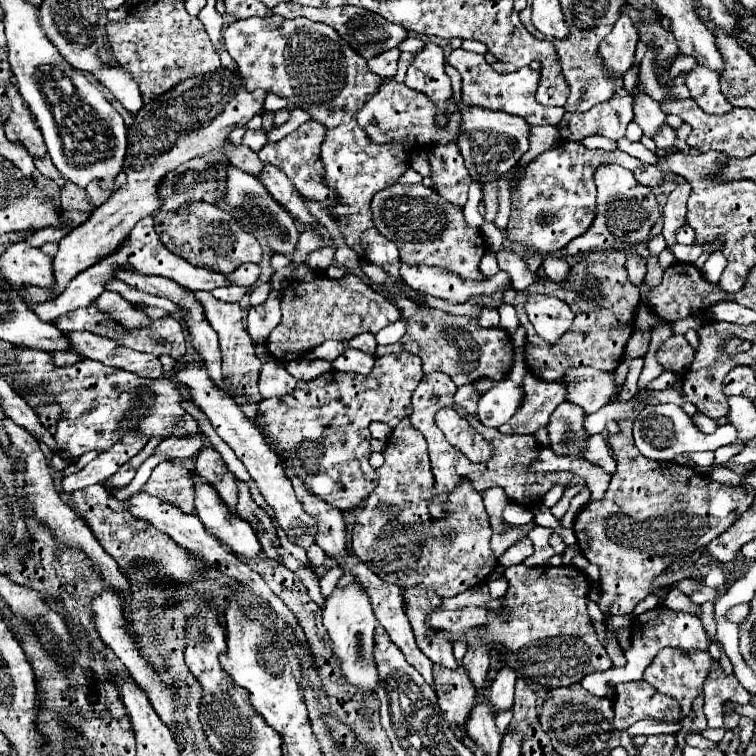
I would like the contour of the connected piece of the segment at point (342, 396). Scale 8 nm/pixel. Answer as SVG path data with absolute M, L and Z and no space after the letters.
M398 352L390 356L378 356L372 374L362 376L354 372L326 372L316 382L298 382L294 394L280 396L280 398L268 398L262 400L260 406L260 422L266 426L266 442L272 450L276 446L288 454L288 466L294 466L296 474L304 478L306 486L316 492L322 500L328 504L340 508L340 510L352 510L362 500L370 496L370 492L378 486L378 474L368 464L368 458L372 454L370 450L370 422L380 420L388 426L396 426L404 416L412 412L410 398L416 390L418 382L422 380L422 362L418 356L410 352Z

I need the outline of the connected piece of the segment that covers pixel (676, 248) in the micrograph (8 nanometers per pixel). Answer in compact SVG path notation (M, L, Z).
M676 243L671 247L671 250L678 262L690 264L694 263L700 254L706 250L706 244L682 245L680 243Z

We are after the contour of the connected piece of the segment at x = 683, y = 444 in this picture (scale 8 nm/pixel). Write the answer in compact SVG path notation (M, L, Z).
M656 404L656 406L646 406L634 420L632 426L632 436L634 444L640 450L642 456L650 460L674 460L682 452L696 452L696 450L718 450L720 446L734 444L738 434L734 426L724 424L720 426L714 434L702 434L692 418L676 404Z

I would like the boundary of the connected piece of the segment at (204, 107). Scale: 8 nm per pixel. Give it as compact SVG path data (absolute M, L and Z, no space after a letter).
M220 66L214 72L186 78L170 92L146 102L144 108L134 116L134 124L128 128L128 152L124 160L124 172L128 178L126 184L118 188L108 198L108 202L96 208L82 226L74 228L60 240L58 254L54 256L56 286L52 290L36 290L36 286L24 286L20 296L26 298L28 304L46 302L50 296L64 292L68 282L88 266L94 266L114 254L138 220L158 212L158 188L162 180L180 164L196 156L204 156L210 150L222 148L234 128L246 126L256 114L264 112L264 100L266 90L248 92L240 74Z

